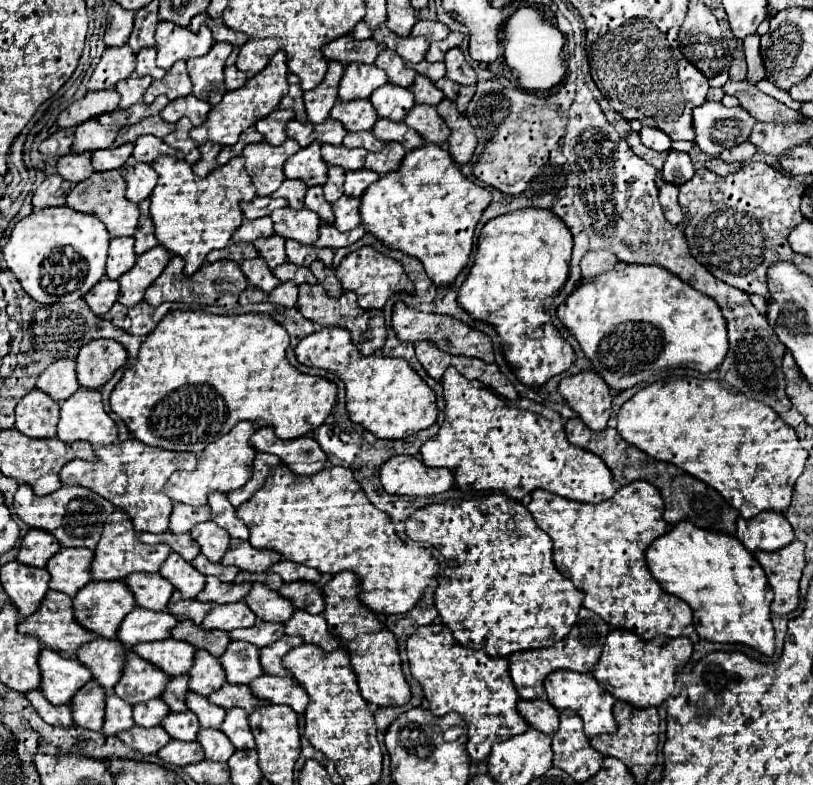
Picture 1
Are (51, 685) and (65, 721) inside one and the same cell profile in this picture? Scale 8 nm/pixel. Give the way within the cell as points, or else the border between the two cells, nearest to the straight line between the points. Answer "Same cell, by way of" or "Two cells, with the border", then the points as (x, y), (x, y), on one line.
Two cells, with the border (40, 688), (40, 691), (42, 691), (44, 697), (46, 697), (46, 699), (48, 699), (50, 703), (53, 703), (54, 705), (69, 704)

